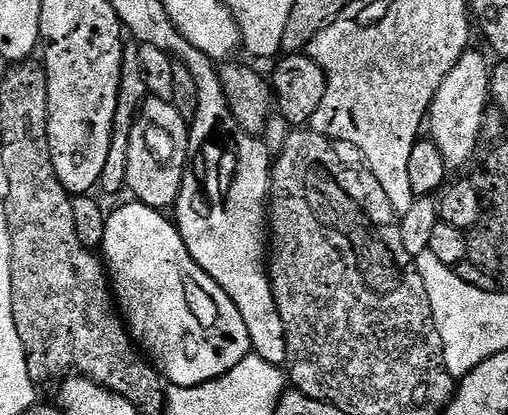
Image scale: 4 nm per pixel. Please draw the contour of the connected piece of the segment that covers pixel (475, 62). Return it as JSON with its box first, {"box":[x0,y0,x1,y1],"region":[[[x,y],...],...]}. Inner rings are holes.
{"box":[428,50,491,169],"region":[[[468,50],[458,57],[456,66],[446,75],[440,90],[434,95],[428,113],[428,136],[444,154],[447,169],[462,168],[474,156],[478,140],[483,139],[482,123],[491,103],[490,74],[491,65],[475,50]]]}

